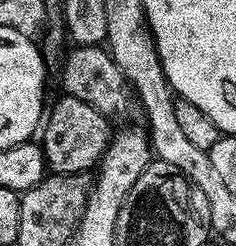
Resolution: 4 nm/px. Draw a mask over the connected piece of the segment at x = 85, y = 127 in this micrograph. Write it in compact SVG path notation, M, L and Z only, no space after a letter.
M66 94L59 96L56 104L51 104L42 123L42 146L48 162L48 169L54 175L82 175L91 172L106 153L108 142L112 140L113 128L108 128L109 116L98 113L86 101Z

